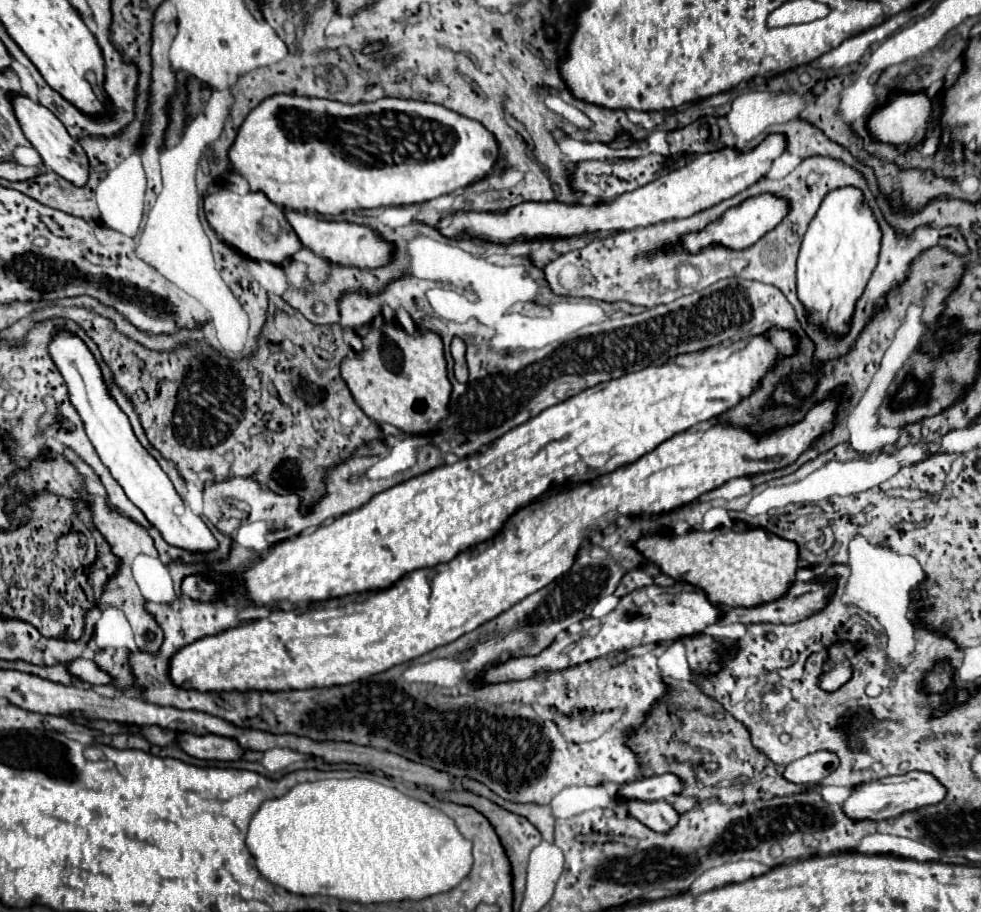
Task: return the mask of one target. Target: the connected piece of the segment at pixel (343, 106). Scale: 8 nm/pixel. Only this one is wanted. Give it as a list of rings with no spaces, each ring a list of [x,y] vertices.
[[[273,95],[261,101],[241,123],[237,129],[237,137],[233,145],[229,147],[229,163],[235,173],[245,177],[249,181],[251,191],[263,191],[269,201],[275,205],[281,205],[285,209],[295,209],[295,211],[315,211],[321,215],[341,215],[347,209],[373,209],[373,207],[385,207],[385,205],[413,205],[413,203],[423,203],[447,193],[453,193],[457,189],[463,189],[475,181],[481,181],[483,175],[487,175],[495,167],[495,137],[483,129],[477,121],[471,121],[443,105],[435,103],[425,103],[425,101],[415,101],[415,99],[397,99],[397,97],[383,97],[377,101],[369,103],[341,103],[341,101],[331,101],[331,99],[319,99],[319,97],[301,97],[301,95]]]

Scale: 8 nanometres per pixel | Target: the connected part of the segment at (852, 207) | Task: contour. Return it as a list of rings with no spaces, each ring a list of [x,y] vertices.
[[[855,187],[831,191],[813,217],[797,259],[797,297],[811,325],[825,329],[835,339],[849,333],[855,303],[877,265],[879,249],[881,229],[863,203],[863,193]]]

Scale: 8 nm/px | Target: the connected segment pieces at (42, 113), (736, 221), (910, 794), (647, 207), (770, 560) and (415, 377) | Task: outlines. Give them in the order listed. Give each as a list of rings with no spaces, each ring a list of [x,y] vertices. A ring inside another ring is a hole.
[[[9,95],[9,99],[11,99],[13,113],[23,129],[23,135],[41,153],[47,169],[53,169],[55,173],[59,173],[61,177],[65,177],[75,185],[83,185],[83,181],[87,181],[87,155],[83,153],[83,147],[67,133],[63,123],[47,107],[43,107],[41,103],[25,95]]]
[[[771,195],[751,197],[751,199],[743,201],[743,205],[729,209],[719,221],[707,225],[703,231],[683,237],[683,243],[689,253],[697,253],[699,249],[705,249],[709,245],[723,245],[729,249],[747,249],[755,241],[759,241],[759,237],[763,237],[763,233],[771,231],[785,215],[787,215],[787,201],[783,201],[779,197],[771,197]]]
[[[909,771],[905,775],[893,775],[893,777],[883,777],[871,783],[863,783],[857,787],[857,791],[843,803],[843,811],[847,817],[859,821],[859,819],[891,819],[897,817],[905,811],[913,811],[923,805],[935,805],[943,801],[947,795],[945,785],[939,783],[931,773],[925,771]]]
[[[769,135],[761,145],[757,145],[751,151],[715,151],[715,153],[703,153],[699,157],[693,157],[685,167],[673,169],[671,173],[659,175],[655,181],[631,191],[623,193],[621,197],[607,201],[607,203],[595,203],[595,205],[563,205],[559,201],[551,203],[521,203],[513,209],[509,209],[505,215],[499,213],[455,213],[449,227],[441,227],[441,233],[447,237],[457,235],[469,235],[477,237],[483,235],[491,241],[503,241],[509,243],[519,237],[571,237],[581,233],[595,233],[595,231],[627,231],[637,227],[647,227],[653,223],[679,219],[679,217],[691,217],[703,209],[709,209],[717,205],[719,201],[725,201],[743,189],[757,183],[771,167],[773,159],[777,159],[783,153],[783,137]]]
[[[719,527],[713,531],[689,531],[687,535],[659,533],[641,537],[637,549],[649,563],[657,565],[675,581],[691,581],[691,585],[699,585],[707,593],[713,605],[727,607],[757,607],[781,599],[799,569],[797,543],[781,539],[767,529],[737,533]]]
[[[375,319],[363,327],[363,349],[353,357],[341,361],[341,377],[353,393],[357,405],[377,423],[389,423],[407,435],[421,435],[433,431],[443,417],[447,417],[447,405],[451,395],[451,383],[447,379],[447,363],[443,355],[443,341],[429,329],[417,329],[415,335],[407,333],[397,323]]]

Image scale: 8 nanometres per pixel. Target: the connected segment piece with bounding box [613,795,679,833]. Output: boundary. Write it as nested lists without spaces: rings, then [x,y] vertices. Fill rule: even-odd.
[[[613,795],[613,803],[627,807],[631,817],[643,821],[647,827],[659,833],[665,833],[667,829],[671,829],[671,825],[675,825],[675,821],[679,819],[679,813],[665,801],[639,801],[639,799],[617,801]]]

